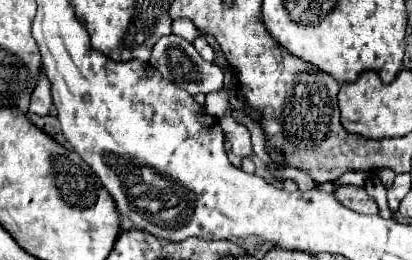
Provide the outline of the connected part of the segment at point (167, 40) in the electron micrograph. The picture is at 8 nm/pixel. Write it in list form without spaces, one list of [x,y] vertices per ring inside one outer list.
[[[169,34],[169,36],[163,36],[151,50],[151,58],[149,58],[149,64],[155,66],[161,76],[165,76],[165,80],[177,84],[179,88],[187,90],[191,96],[203,92],[203,94],[209,94],[209,92],[215,92],[215,90],[221,90],[223,88],[223,70],[215,64],[215,62],[205,62],[199,52],[193,48],[191,42],[187,42],[185,38],[179,38],[175,34]]]

